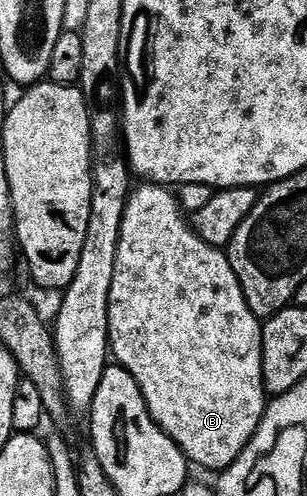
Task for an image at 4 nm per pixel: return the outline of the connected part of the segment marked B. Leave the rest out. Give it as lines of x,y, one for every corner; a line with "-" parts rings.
142,183
139,189
137,186
127,199
119,231
119,247
116,251
115,274
112,275
108,307
109,352
113,360
124,366
136,379
154,422
182,448
182,452
193,464
195,461
202,469
225,471
232,463
236,463
236,459
244,451
244,447
248,447
266,415
268,394
262,374
262,326
263,322
252,312
244,299
240,279
236,279
236,271
232,271
229,256
219,246
209,245
204,243
204,239
200,239
200,235
194,232
187,214
179,207
177,196
164,185

